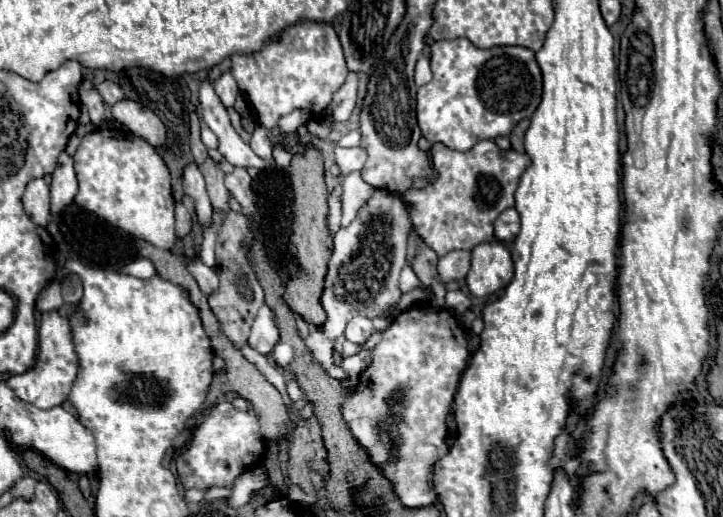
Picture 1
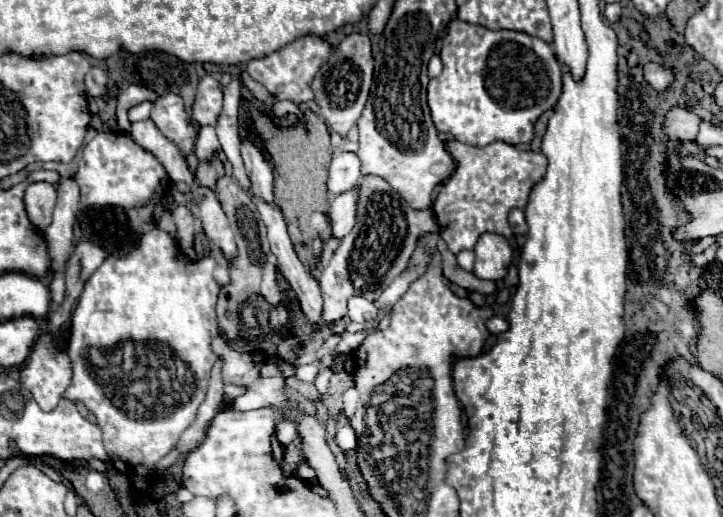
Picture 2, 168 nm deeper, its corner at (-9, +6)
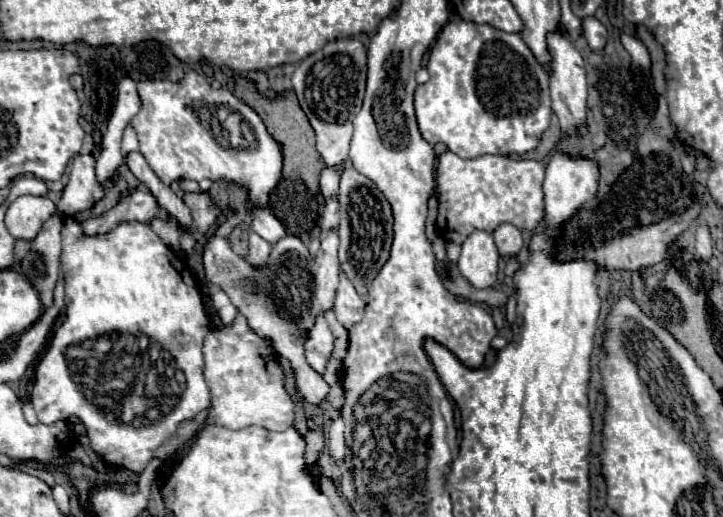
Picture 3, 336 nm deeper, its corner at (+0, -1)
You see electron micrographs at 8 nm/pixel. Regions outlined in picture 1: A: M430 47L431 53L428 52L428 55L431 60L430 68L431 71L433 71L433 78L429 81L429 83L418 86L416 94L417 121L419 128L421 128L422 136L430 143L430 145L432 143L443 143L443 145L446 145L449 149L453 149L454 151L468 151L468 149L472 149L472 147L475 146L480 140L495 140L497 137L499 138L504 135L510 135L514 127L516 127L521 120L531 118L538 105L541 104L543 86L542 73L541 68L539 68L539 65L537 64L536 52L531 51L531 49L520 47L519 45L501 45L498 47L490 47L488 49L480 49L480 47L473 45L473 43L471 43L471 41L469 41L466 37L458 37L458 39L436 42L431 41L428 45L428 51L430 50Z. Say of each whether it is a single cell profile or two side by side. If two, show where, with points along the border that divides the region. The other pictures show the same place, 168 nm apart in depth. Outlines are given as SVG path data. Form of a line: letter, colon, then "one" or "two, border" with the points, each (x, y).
A: one

